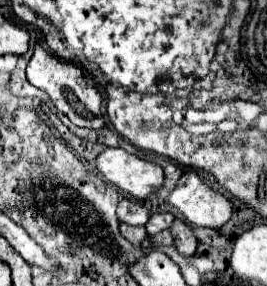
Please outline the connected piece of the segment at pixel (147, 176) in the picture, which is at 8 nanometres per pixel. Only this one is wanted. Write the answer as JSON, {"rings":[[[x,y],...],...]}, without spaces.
{"rings":[[[104,149],[96,157],[96,171],[102,179],[124,193],[130,193],[132,199],[146,199],[150,193],[160,189],[164,181],[162,167],[138,159],[136,155],[126,153],[124,149]]]}

